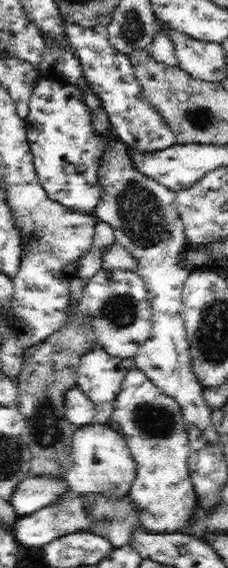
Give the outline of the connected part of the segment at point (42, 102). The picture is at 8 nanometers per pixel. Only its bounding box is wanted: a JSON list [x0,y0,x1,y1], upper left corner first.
[25,79,107,216]

